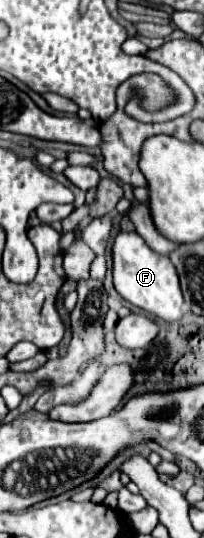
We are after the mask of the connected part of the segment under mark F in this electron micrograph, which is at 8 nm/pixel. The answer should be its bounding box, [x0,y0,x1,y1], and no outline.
[113,232,183,320]

